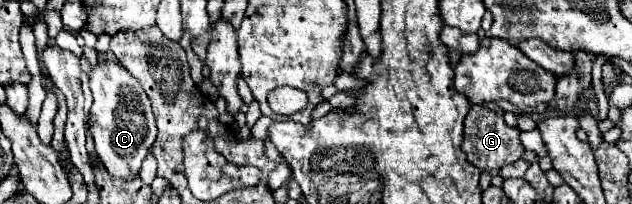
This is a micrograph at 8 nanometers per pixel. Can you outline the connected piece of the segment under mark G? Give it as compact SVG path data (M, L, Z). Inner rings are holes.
M471 106L467 118L465 118L465 140L463 140L463 152L467 154L467 160L477 166L481 172L497 172L507 164L513 164L523 156L523 146L519 142L519 128L509 128L501 116L497 116L493 110L487 110L483 106Z

